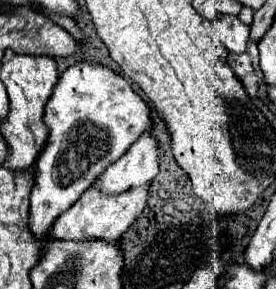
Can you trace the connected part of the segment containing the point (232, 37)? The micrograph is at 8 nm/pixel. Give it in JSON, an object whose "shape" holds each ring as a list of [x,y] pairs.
{"shape":[[[225,16],[213,22],[213,30],[217,34],[217,40],[225,46],[229,54],[245,52],[249,42],[249,26],[239,22],[237,16]]]}

